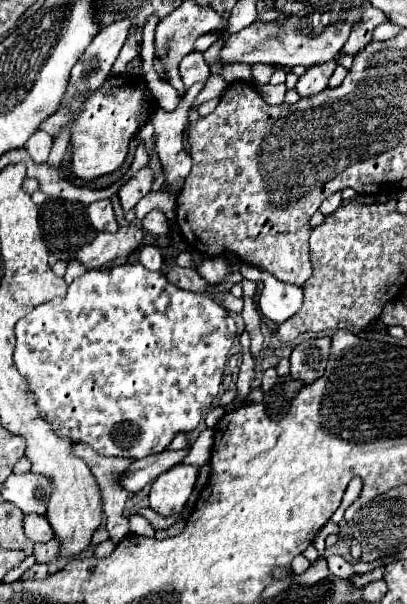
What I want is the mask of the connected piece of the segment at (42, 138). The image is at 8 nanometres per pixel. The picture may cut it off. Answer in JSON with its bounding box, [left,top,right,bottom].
[26,131,52,163]

